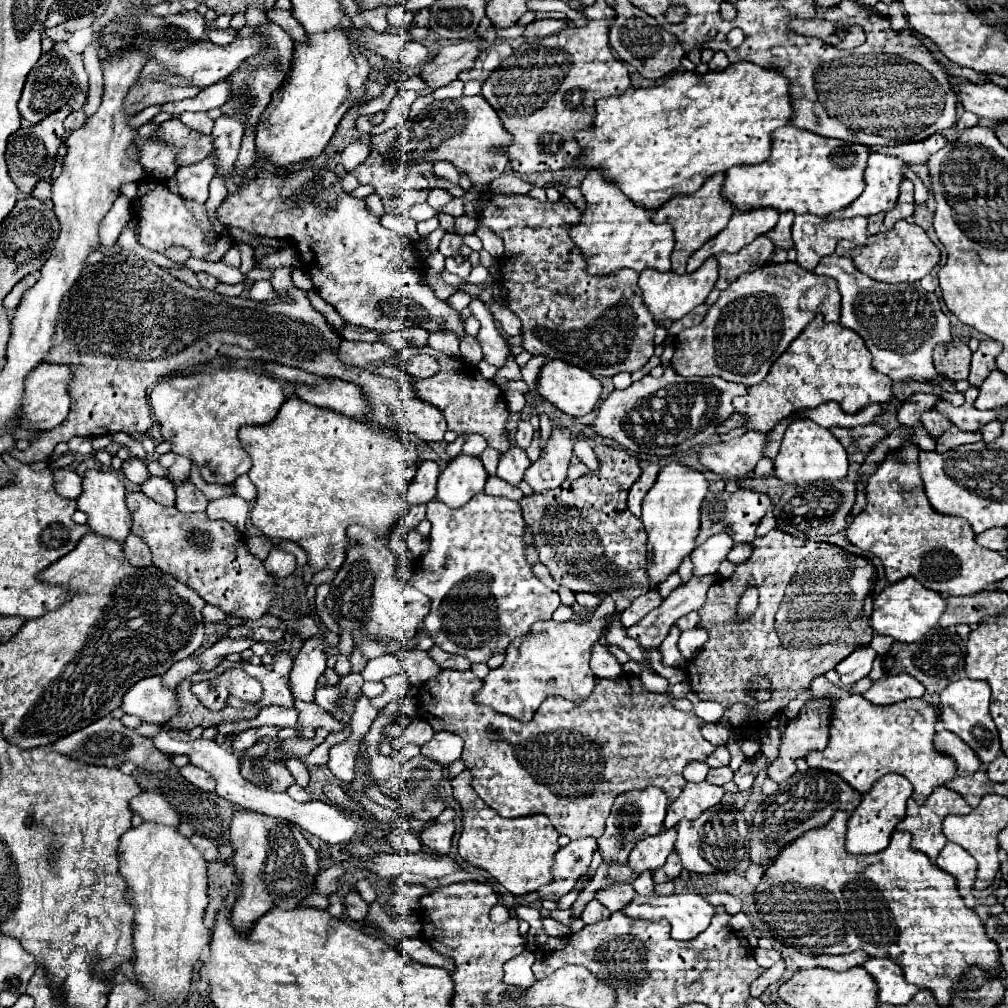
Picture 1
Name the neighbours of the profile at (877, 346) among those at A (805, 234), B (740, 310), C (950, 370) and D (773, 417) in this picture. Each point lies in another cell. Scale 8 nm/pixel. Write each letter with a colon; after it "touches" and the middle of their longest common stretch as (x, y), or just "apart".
A: touches (821, 258)
B: touches (837, 289)
C: touches (932, 356)
D: touches (867, 349)

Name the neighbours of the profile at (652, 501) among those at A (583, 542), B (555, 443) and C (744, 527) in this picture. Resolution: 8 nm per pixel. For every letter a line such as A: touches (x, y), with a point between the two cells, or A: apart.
A: touches (646, 552)
B: apart
C: touches (699, 519)

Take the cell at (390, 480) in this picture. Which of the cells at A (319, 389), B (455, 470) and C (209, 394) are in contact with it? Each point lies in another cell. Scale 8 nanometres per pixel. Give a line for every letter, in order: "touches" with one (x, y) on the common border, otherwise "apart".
A: touches (324, 407)
B: apart
C: touches (256, 425)

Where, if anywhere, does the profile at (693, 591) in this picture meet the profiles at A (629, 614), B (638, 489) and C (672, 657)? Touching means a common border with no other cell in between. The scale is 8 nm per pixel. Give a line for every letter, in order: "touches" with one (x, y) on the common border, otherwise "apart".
A: touches (645, 615)
B: apart
C: touches (665, 636)

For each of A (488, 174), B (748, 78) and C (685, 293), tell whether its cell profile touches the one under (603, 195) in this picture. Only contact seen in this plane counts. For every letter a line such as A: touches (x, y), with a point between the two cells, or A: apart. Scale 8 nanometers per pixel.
A: apart
B: touches (621, 190)
C: touches (655, 269)

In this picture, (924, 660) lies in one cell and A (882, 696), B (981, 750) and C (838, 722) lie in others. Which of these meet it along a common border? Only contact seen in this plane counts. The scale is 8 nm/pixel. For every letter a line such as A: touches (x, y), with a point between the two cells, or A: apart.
A: touches (909, 675)
B: touches (945, 688)
C: touches (928, 704)

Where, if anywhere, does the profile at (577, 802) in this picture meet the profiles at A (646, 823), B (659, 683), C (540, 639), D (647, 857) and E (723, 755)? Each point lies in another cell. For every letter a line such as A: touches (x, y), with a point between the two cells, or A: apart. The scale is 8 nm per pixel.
A: touches (630, 791)
B: touches (650, 689)
C: touches (492, 707)
D: apart
E: touches (710, 753)

